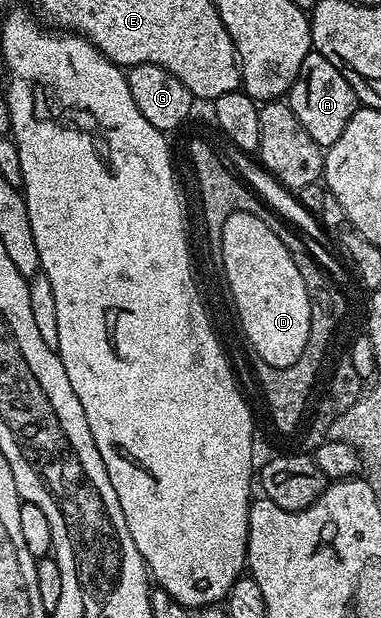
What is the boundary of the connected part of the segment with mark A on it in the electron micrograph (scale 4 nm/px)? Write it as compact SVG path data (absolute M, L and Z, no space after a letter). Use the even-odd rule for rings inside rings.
M315 52L302 60L302 68L298 68L298 76L287 92L286 101L294 116L298 116L298 124L310 132L310 140L322 148L332 146L334 140L346 132L346 124L350 124L358 109L356 93L350 88L346 76L342 76L326 56Z

